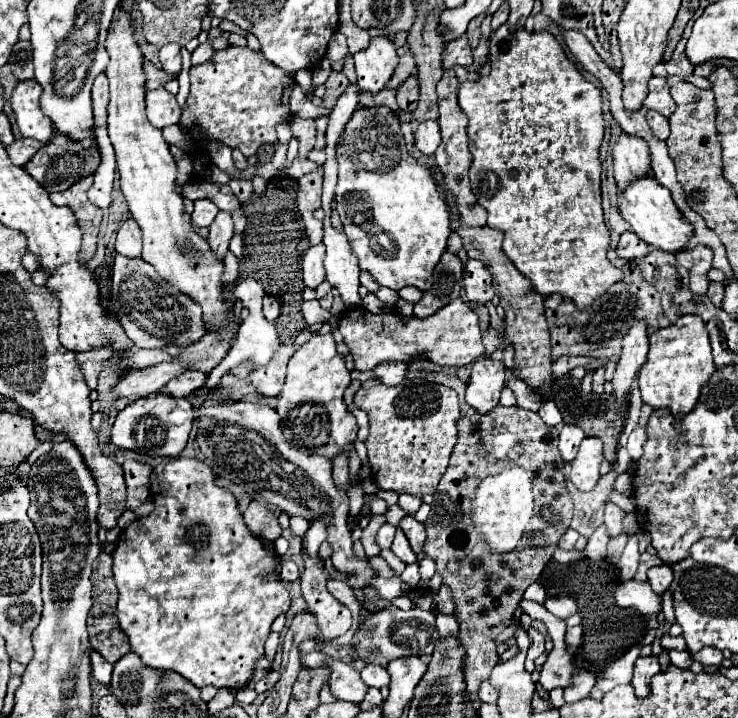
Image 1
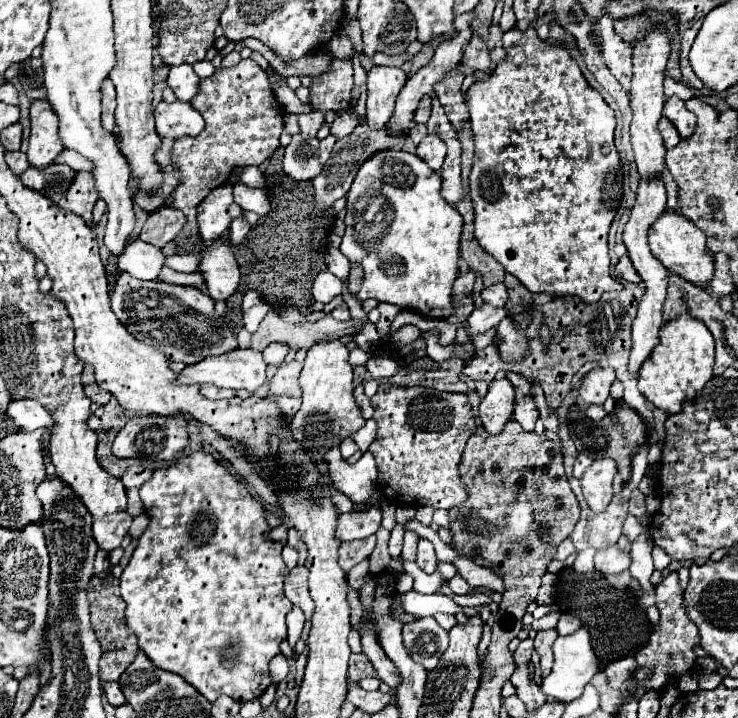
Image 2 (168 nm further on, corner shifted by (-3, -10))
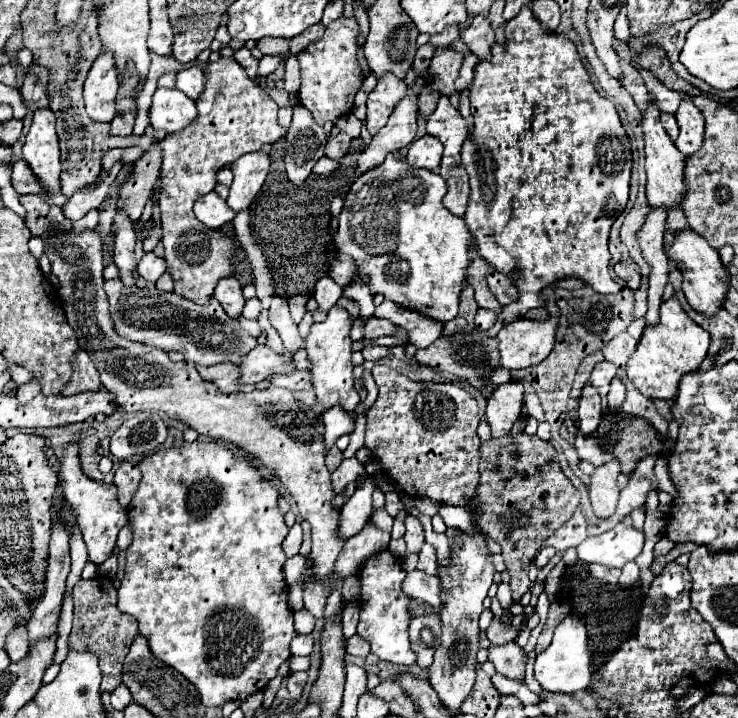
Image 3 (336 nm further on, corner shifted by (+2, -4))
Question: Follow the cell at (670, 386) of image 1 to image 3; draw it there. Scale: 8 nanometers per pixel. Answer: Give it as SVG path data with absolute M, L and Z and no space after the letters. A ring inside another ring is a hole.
M676 298L664 300L660 306L660 322L656 326L646 326L644 334L628 360L626 374L630 382L648 398L674 398L678 392L680 378L684 374L696 372L706 358L710 344L710 334L698 328L696 322L688 318Z

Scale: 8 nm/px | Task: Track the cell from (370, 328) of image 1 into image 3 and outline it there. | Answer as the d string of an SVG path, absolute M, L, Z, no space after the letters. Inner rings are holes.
M480 308L480 310L478 310L478 314L476 314L475 316L475 321L474 321L475 330L478 331L488 330L496 323L496 318L498 318L498 314L496 314L496 312Z

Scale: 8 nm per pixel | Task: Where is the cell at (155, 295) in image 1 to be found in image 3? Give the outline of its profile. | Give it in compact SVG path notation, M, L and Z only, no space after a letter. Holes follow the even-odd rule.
M120 278L106 280L104 290L110 302L110 314L116 332L132 342L142 342L146 346L160 348L164 352L182 352L188 364L212 366L218 362L240 364L242 356L256 348L256 338L252 338L238 320L230 320L218 300L212 298L210 304L198 306L174 292L160 292L156 286L146 288L124 288Z

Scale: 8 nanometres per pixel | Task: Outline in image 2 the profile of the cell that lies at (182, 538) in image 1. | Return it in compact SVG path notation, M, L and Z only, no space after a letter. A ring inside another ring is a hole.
M203 450L201 452L189 452L189 454L181 456L177 462L163 466L163 468L157 468L153 472L153 476L141 486L141 500L143 500L145 512L149 516L149 526L143 532L143 536L139 538L139 544L137 544L133 556L131 556L129 564L125 566L121 578L119 578L121 580L121 596L127 604L127 608L125 608L127 626L135 632L135 636L139 640L139 650L143 650L147 654L147 658L157 668L183 676L209 702L215 702L217 696L221 696L221 694L225 694L233 700L239 700L239 702L259 698L267 690L267 686L271 684L267 664L275 654L279 654L279 642L287 638L285 616L293 608L293 604L285 598L285 592L283 592L283 578L289 572L283 558L281 558L283 546L265 538L265 534L271 530L269 524L265 522L265 508L221 464L217 464L211 454L207 454Z

